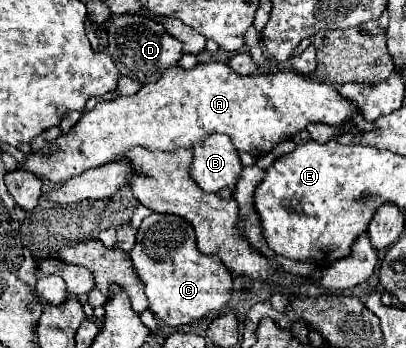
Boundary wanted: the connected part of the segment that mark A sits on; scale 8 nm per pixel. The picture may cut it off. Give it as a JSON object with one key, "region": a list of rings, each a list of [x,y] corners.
{"region":[[[210,62],[210,64],[196,64],[192,70],[184,70],[180,66],[174,66],[164,72],[164,76],[152,84],[142,86],[132,96],[116,96],[114,100],[98,102],[96,108],[82,112],[80,120],[72,126],[70,132],[60,134],[58,140],[52,140],[42,150],[32,150],[18,168],[24,168],[38,178],[46,178],[52,184],[66,182],[72,176],[78,176],[90,168],[104,166],[106,162],[116,162],[126,158],[126,152],[130,148],[142,146],[146,150],[162,150],[162,152],[174,152],[178,148],[192,150],[194,144],[200,144],[206,140],[206,136],[214,132],[228,134],[240,152],[248,152],[254,158],[260,154],[270,152],[270,148],[278,146],[282,140],[290,140],[294,134],[302,132],[310,122],[322,122],[336,128],[342,128],[346,120],[354,120],[358,128],[364,132],[372,130],[372,122],[364,122],[356,106],[328,86],[326,82],[306,78],[298,72],[264,72],[264,74],[252,74],[252,76],[238,76],[234,74],[228,64],[222,62]]]}

